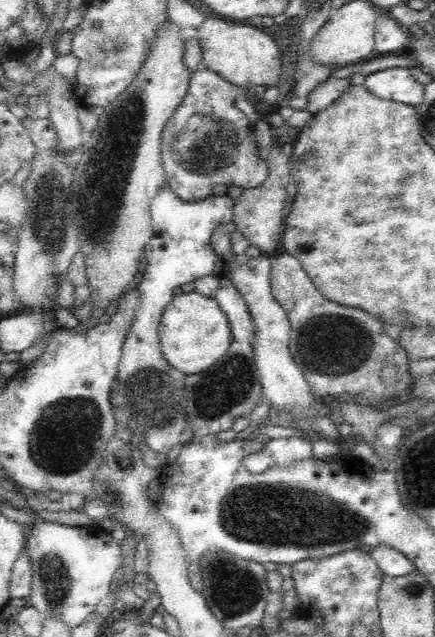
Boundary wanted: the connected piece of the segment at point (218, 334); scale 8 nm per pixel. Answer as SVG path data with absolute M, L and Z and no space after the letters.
M191 291L175 296L163 311L158 327L160 348L165 360L185 375L199 374L217 362L234 336L227 315L214 297Z

